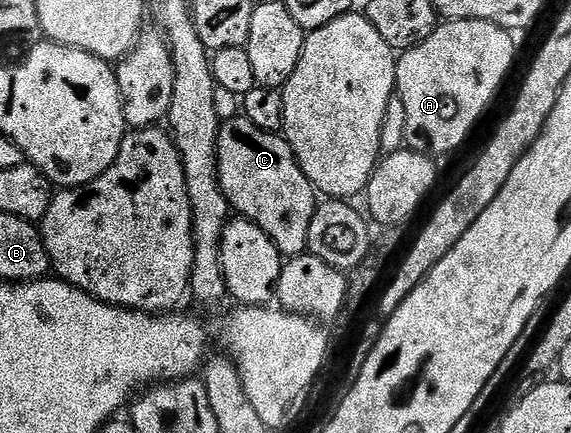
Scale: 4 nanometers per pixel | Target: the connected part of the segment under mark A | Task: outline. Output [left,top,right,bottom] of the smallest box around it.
[396,18,514,154]

